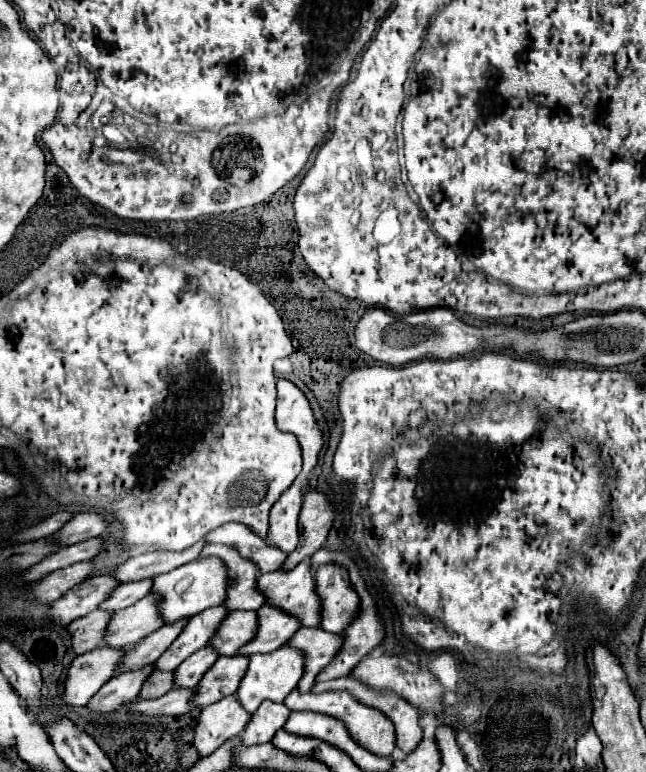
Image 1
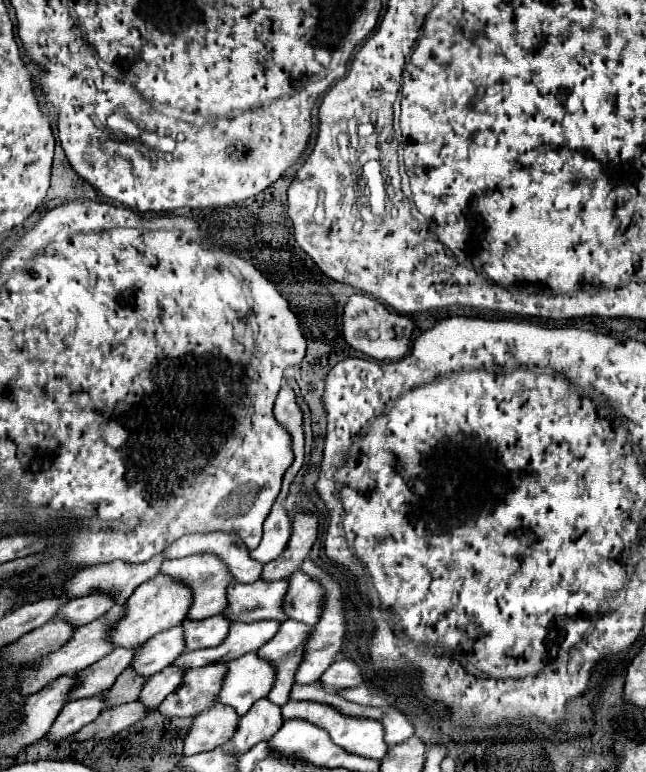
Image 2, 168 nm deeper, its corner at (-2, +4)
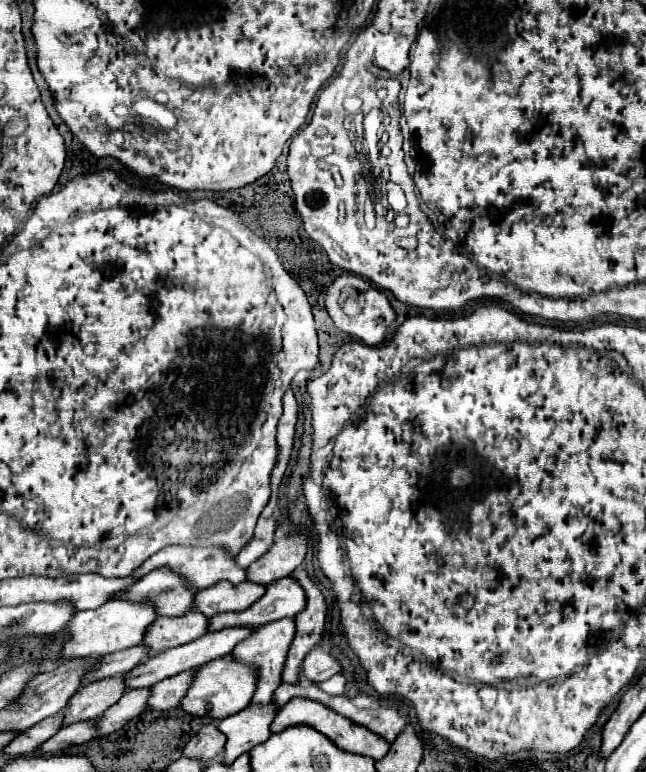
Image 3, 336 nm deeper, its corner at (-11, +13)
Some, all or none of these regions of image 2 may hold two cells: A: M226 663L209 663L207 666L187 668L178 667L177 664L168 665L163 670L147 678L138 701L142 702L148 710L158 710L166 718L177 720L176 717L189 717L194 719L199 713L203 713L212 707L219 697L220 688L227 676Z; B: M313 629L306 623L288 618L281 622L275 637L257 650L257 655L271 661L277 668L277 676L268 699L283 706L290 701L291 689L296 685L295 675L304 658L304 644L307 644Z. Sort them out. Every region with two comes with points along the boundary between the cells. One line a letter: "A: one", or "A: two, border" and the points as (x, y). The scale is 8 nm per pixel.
A: two, border (188, 668), (184, 672), (179, 685), (163, 699), (157, 709)
B: one

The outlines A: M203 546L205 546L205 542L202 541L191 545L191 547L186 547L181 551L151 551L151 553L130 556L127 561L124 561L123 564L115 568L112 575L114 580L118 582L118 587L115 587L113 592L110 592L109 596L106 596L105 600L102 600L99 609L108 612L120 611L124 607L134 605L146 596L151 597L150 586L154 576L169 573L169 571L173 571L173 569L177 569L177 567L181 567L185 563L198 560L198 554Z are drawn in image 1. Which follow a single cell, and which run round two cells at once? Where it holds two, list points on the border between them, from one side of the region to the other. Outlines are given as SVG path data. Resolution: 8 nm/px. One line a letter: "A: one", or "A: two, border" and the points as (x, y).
A: two, border (150, 581), (147, 578), (143, 578), (140, 581), (118, 584)

